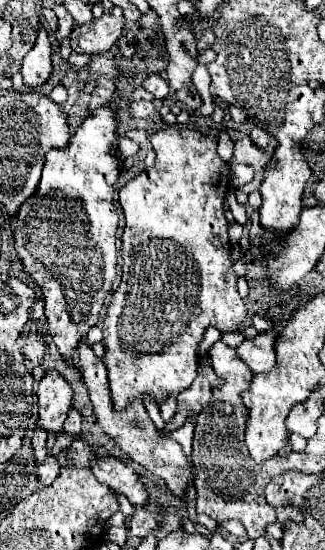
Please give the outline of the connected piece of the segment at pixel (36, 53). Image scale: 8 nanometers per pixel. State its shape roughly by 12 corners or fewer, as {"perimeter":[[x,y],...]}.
{"perimeter":[[46,29],[22,59],[28,89],[42,87],[52,75],[52,45]]}

